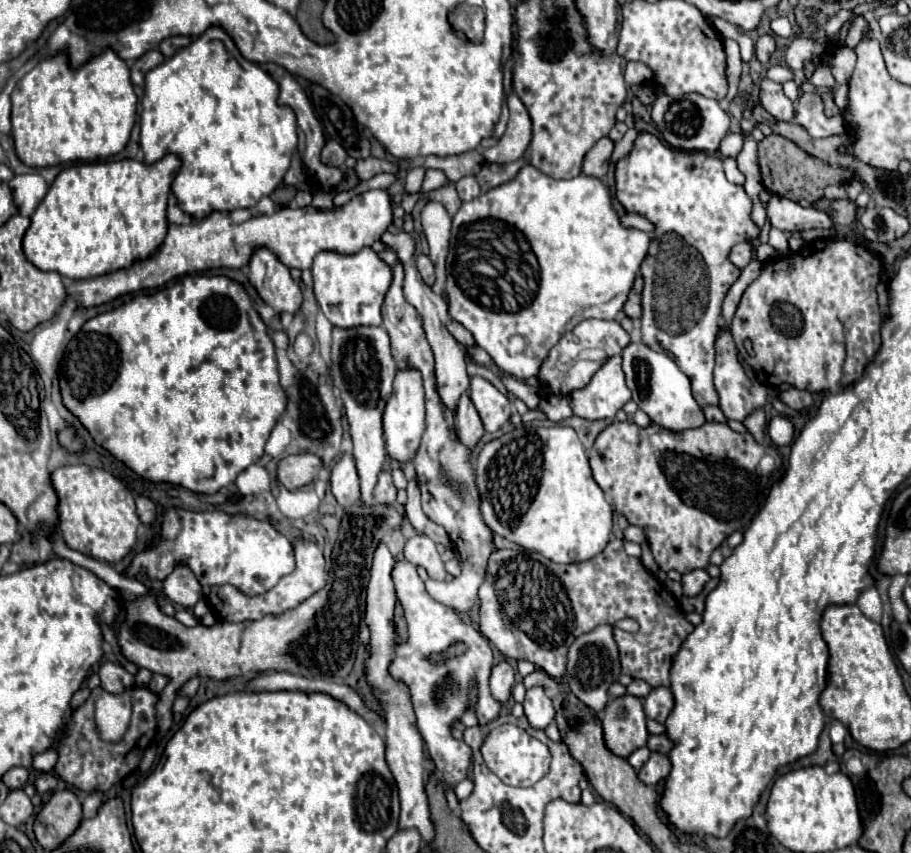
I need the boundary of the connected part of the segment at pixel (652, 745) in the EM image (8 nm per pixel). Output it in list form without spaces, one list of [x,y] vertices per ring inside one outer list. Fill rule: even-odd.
[[[663,733],[663,735],[651,735],[649,741],[647,741],[647,747],[649,747],[651,751],[659,751],[659,753],[665,753],[665,755],[673,749],[673,745],[675,745],[675,743],[673,743],[673,741],[669,739],[669,735],[665,735],[665,733]]]

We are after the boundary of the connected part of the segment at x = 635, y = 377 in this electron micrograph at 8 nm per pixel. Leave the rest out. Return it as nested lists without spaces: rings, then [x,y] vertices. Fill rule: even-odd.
[[[629,343],[623,353],[623,371],[627,377],[627,387],[633,393],[633,401],[643,409],[649,419],[669,431],[687,431],[701,427],[705,423],[703,411],[693,399],[689,377],[675,365],[675,361],[665,353],[655,353],[645,343]]]

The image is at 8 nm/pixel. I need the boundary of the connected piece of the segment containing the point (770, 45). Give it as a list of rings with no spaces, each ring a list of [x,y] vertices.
[[[765,33],[757,39],[755,43],[755,57],[761,61],[761,63],[767,63],[769,57],[775,53],[775,37]]]

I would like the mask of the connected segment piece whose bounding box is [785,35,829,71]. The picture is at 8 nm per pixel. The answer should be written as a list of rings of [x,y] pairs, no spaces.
[[[797,35],[797,39],[787,49],[785,61],[787,61],[787,65],[789,65],[791,71],[799,71],[799,69],[803,69],[803,65],[805,65],[807,59],[823,55],[825,51],[829,51],[829,43],[821,45],[821,43],[809,41],[807,35]]]

